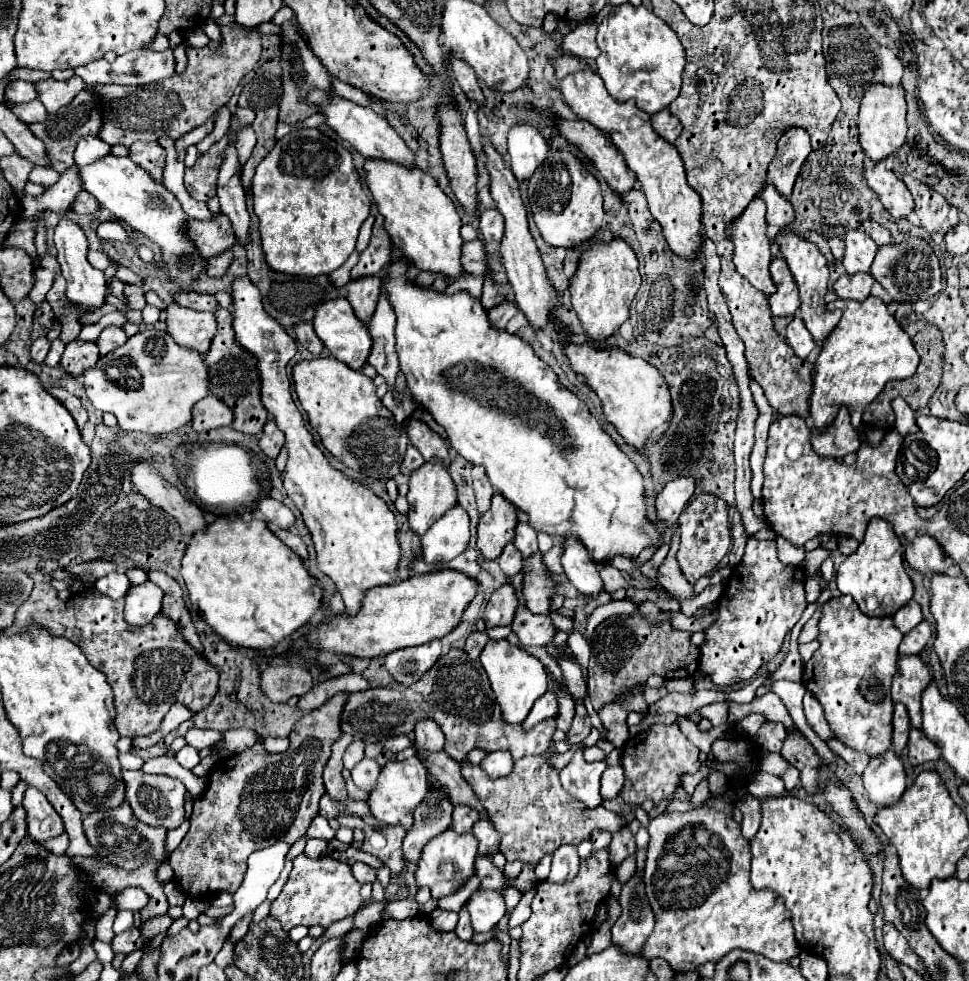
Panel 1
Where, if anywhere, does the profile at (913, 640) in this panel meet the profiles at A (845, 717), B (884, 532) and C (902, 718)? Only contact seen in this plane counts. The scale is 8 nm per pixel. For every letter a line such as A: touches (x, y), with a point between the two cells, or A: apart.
A: touches (899, 644)
B: touches (914, 627)
C: apart

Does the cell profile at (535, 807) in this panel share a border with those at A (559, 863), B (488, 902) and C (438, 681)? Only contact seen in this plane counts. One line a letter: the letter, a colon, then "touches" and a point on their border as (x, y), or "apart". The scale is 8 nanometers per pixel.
A: touches (564, 844)
B: apart
C: touches (534, 754)

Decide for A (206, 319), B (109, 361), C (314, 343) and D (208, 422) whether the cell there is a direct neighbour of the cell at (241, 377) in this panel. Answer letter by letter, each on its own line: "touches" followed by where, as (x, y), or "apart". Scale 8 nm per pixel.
A: touches (214, 335)
B: touches (207, 371)
C: apart
D: touches (226, 405)

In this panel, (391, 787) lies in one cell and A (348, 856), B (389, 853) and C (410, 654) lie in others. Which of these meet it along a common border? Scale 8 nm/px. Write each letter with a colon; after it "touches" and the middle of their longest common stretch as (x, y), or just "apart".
A: apart
B: touches (397, 825)
C: apart

